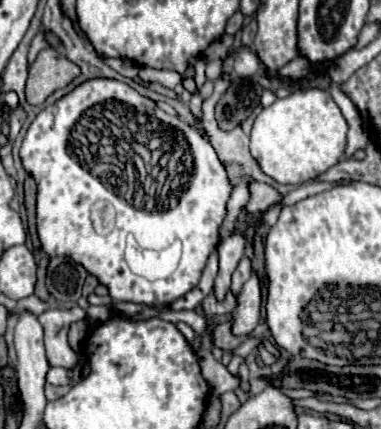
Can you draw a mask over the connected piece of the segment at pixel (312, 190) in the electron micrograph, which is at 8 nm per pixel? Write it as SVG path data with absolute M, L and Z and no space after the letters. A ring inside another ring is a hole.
M308 182L308 184L302 184L302 186L294 188L290 194L284 196L282 202L280 202L280 206L296 204L298 200L302 200L302 198L306 198L306 196L312 196L312 194L318 194L318 192L324 192L326 188L332 188L332 186L334 186L332 182L322 182L322 184L318 184L318 182Z

